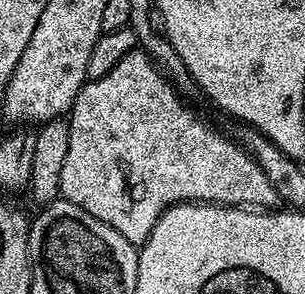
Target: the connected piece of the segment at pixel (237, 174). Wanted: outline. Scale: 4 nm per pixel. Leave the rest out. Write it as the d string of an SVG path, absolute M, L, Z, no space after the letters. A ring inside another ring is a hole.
M142 50L126 52L109 74L88 80L69 113L69 150L65 166L61 166L60 197L85 210L85 214L93 214L105 226L114 226L115 222L156 224L174 204L188 202L278 209L281 201L273 182L269 182L265 170L251 159L242 143L234 144L229 137L222 136L182 99L186 100Z

